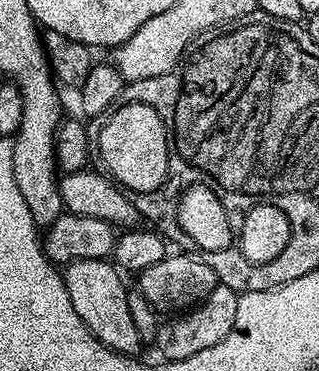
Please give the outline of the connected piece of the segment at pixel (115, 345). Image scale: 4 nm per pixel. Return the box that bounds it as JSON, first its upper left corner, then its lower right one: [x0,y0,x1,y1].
[64,259,144,355]

